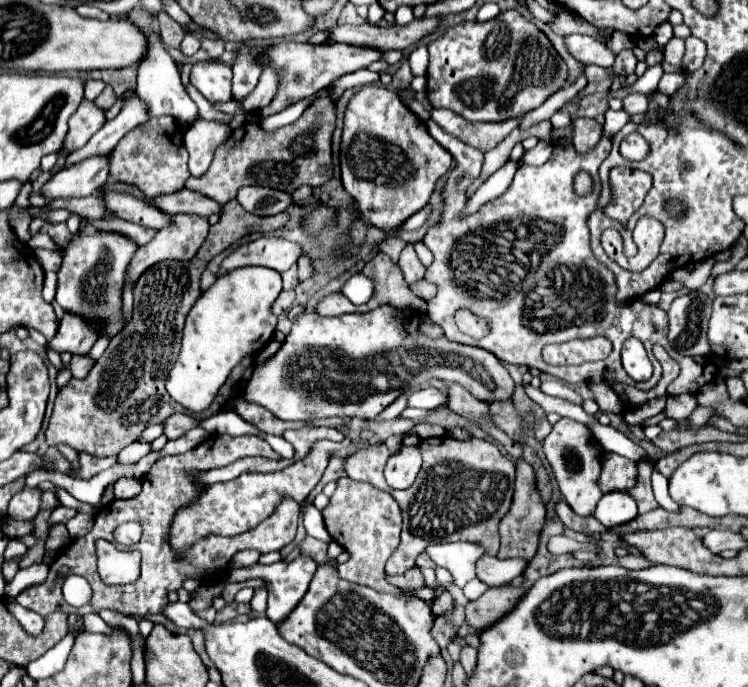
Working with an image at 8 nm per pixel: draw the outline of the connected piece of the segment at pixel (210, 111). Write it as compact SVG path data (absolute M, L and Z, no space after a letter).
M190 84L188 88L188 94L194 98L194 102L196 102L196 106L198 106L198 112L200 112L200 118L206 118L206 120L226 120L226 124L230 124L230 120L232 120L232 116L230 114L220 114L220 112L216 112L214 108L210 108L210 102Z

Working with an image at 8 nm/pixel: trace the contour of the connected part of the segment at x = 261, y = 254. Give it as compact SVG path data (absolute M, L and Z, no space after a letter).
M260 236L244 246L238 246L220 264L222 270L236 270L242 266L264 266L276 272L288 270L300 258L300 246L284 238Z

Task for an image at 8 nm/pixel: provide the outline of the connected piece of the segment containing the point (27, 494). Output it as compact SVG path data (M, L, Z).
M24 488L20 490L8 506L8 514L12 518L32 520L40 512L40 488Z

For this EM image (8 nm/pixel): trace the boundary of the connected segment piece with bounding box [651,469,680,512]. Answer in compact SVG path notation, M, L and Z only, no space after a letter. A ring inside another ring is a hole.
M653 469L651 476L652 489L658 504L669 512L678 512L680 507L672 500L668 492L668 480Z

